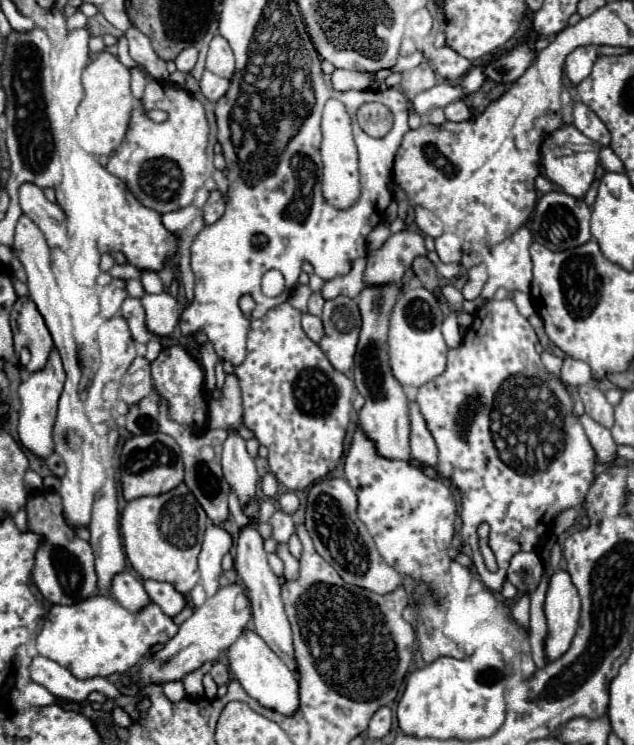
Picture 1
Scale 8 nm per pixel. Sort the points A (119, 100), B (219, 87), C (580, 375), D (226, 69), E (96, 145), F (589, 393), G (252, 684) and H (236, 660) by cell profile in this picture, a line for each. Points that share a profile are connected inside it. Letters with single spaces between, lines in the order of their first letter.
A E
B
C
D
F
G H

